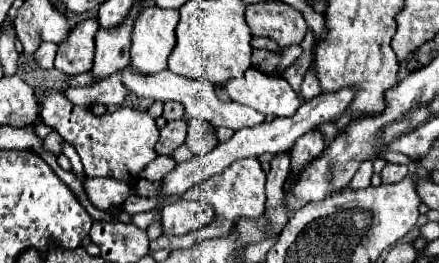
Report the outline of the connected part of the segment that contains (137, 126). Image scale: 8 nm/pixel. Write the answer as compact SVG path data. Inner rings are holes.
M43 92L41 120L49 128L57 130L63 136L63 140L77 150L85 166L87 178L103 176L103 178L115 178L133 184L137 180L137 174L153 158L157 158L155 144L159 140L159 130L155 118L149 112L121 106L113 114L95 116L87 108L73 108L73 104L65 100L63 92Z

